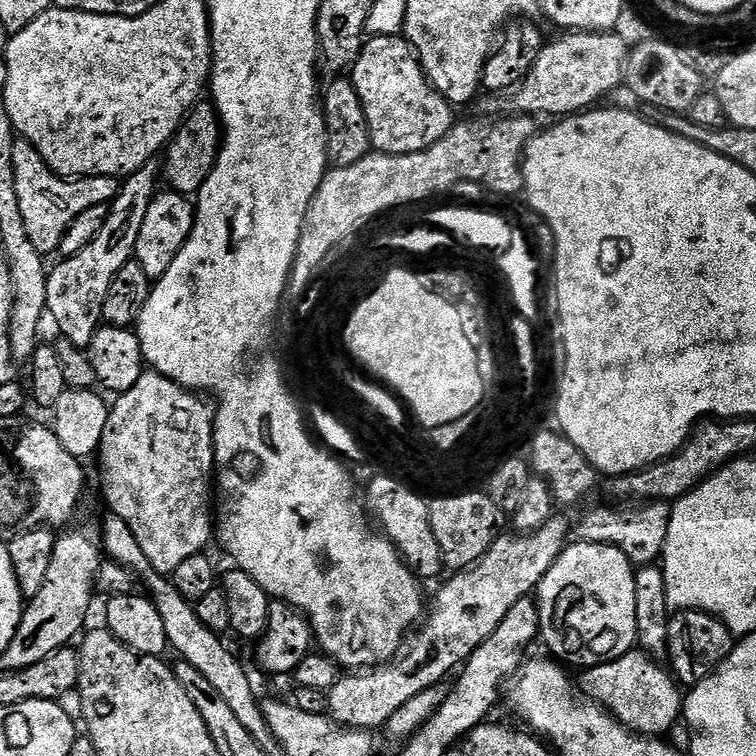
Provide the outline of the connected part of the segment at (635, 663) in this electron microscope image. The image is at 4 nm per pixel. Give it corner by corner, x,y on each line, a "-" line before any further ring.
643,650
627,652
609,664
595,664
583,673
583,695
608,709
612,717
641,736
664,738
682,720
684,696
681,685
663,663
657,662

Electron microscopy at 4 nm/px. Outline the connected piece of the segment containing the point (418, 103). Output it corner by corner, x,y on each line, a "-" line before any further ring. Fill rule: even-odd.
373,36
350,69
350,79
362,98
373,149
386,156
414,154
434,146
454,126
453,105
426,78
411,44
398,36

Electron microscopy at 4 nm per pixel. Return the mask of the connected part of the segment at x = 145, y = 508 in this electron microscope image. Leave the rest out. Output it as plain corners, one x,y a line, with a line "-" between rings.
145,370
142,378
138,378
138,382
134,382
134,386
130,386
130,390
119,393
115,400
108,414
106,430
102,434
98,453
100,472
104,475
104,494
108,498
109,506
112,507
109,508
111,515
122,518
122,522
126,522
126,526
130,526
134,538
138,538
138,542
142,546
142,554
146,554
146,558
150,558
154,570
170,574
174,570
178,570
178,565
186,558
201,555
207,549
204,547
207,546
208,539
213,539
214,536
214,469
216,467
214,422
216,421
216,409
211,403
208,405
204,401
207,399
201,398
197,393
182,387
176,381
166,378
161,372
151,370

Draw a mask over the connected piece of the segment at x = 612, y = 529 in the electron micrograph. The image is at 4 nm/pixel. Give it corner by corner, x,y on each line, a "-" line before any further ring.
663,500
632,502
629,508
592,508
580,521
575,521
574,536
585,544
609,544
622,554
633,566
655,564
663,557
666,534
670,530
672,504

